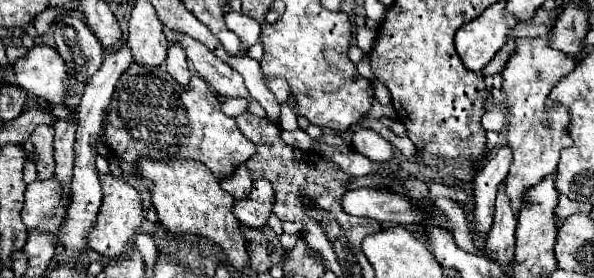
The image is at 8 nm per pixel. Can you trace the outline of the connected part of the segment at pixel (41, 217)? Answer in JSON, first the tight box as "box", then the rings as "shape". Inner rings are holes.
{"box":[22,180,68,234],"shape":[[[36,180],[30,186],[26,186],[26,200],[22,208],[22,222],[26,224],[28,230],[42,230],[48,234],[56,234],[56,228],[62,224],[62,218],[66,216],[68,200],[62,200],[66,196],[68,188],[62,188],[58,180]]]}

